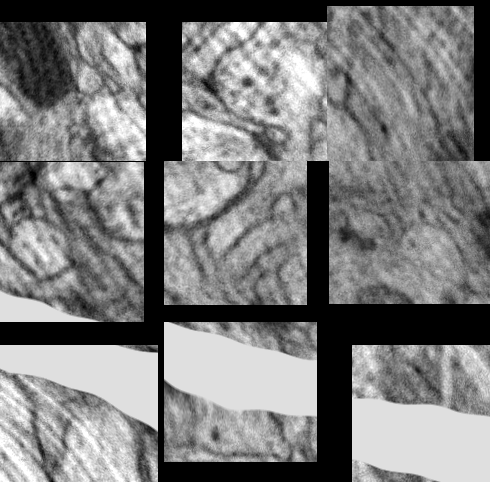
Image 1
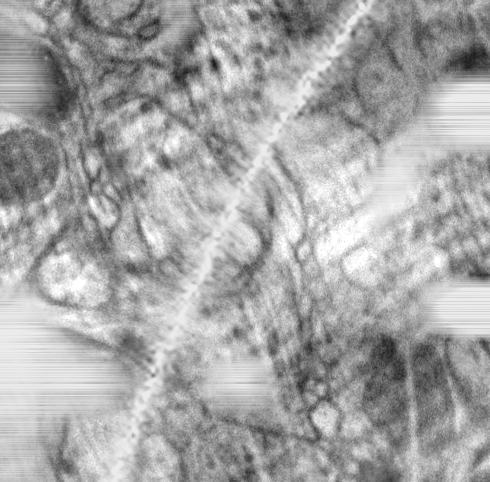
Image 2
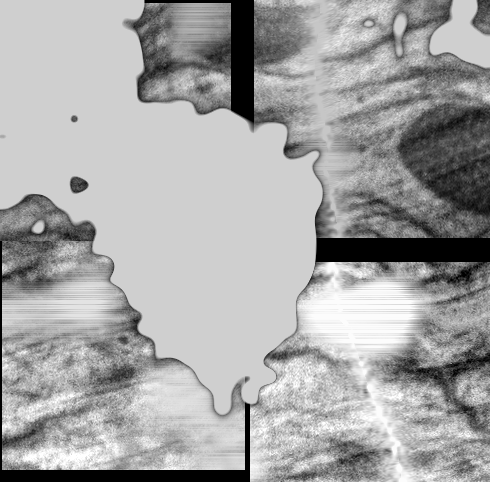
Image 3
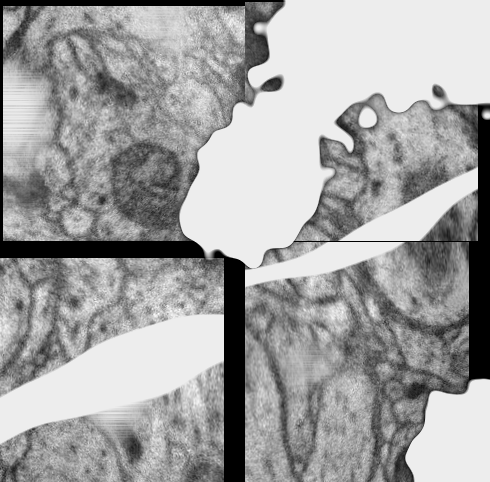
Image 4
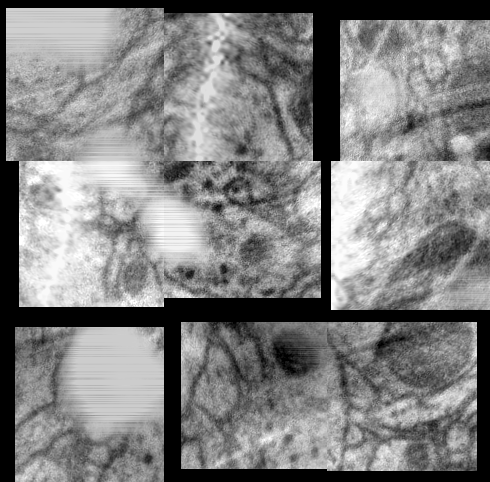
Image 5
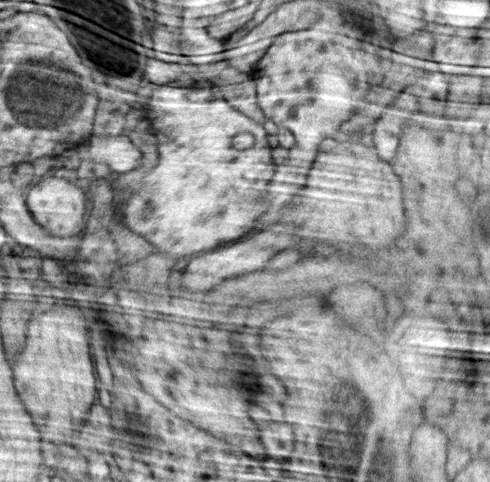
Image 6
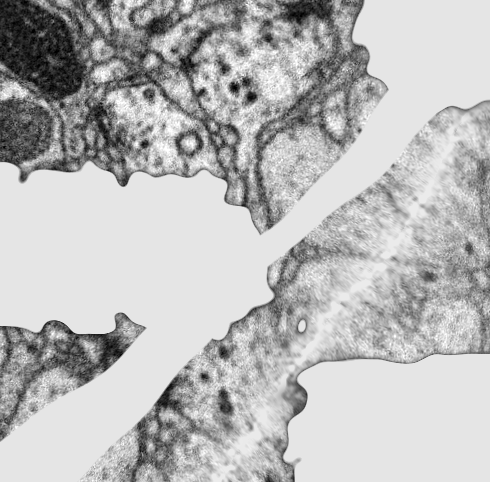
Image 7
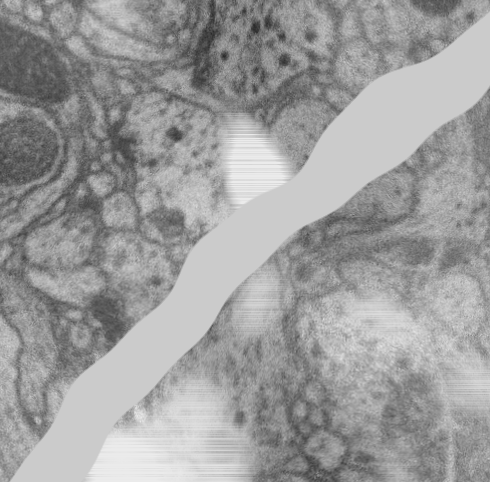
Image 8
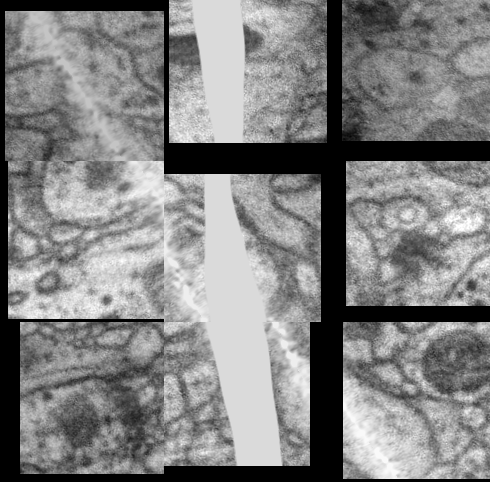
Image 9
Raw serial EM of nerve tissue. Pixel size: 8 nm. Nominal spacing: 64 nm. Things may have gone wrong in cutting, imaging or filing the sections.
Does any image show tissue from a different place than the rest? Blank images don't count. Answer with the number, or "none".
3

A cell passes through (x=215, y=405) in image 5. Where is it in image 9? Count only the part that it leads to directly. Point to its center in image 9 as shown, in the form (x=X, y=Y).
(x=452, y=438)

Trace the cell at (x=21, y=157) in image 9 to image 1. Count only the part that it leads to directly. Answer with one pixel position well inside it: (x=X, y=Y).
(x=239, y=29)

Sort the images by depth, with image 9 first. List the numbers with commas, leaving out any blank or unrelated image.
9, 4, 1, 6, 7, 2, 8, 5

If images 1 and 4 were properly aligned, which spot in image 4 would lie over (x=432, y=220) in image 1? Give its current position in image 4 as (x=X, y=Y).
(x=196, y=74)

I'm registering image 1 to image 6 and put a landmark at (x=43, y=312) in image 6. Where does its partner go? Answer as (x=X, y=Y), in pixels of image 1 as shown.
(x=80, y=420)

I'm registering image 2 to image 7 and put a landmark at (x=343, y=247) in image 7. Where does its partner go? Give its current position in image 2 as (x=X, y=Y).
(x=347, y=209)

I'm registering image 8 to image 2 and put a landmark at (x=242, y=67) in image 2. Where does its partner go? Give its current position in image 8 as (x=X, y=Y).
(x=246, y=51)

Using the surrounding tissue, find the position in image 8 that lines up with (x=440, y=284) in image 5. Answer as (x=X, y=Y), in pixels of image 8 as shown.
(x=444, y=425)

